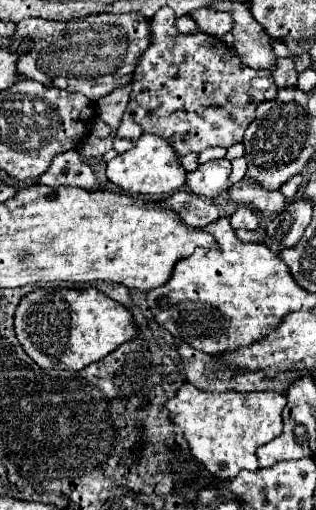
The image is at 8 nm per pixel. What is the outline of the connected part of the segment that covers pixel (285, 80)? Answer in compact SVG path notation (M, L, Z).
M280 57L276 59L276 67L272 69L272 77L274 77L274 83L282 89L282 87L292 87L296 85L298 81L298 71L296 71L296 65L292 59L288 57Z

